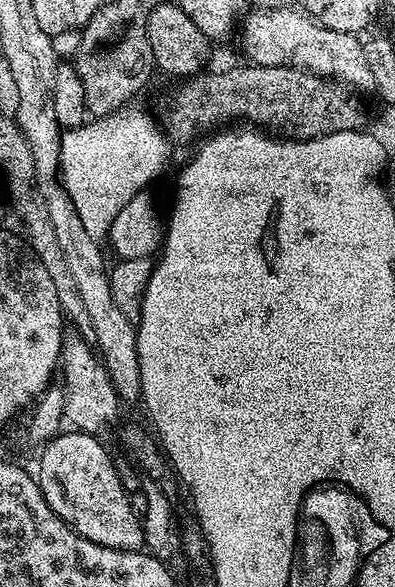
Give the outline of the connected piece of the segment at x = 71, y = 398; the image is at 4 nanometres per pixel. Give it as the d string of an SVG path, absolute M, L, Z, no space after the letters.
M74 341L63 344L60 375L66 384L66 401L61 402L60 413L67 426L73 427L79 433L102 435L102 432L118 417L120 398L114 389L112 379L108 375L105 365L102 364L99 354L89 344Z

